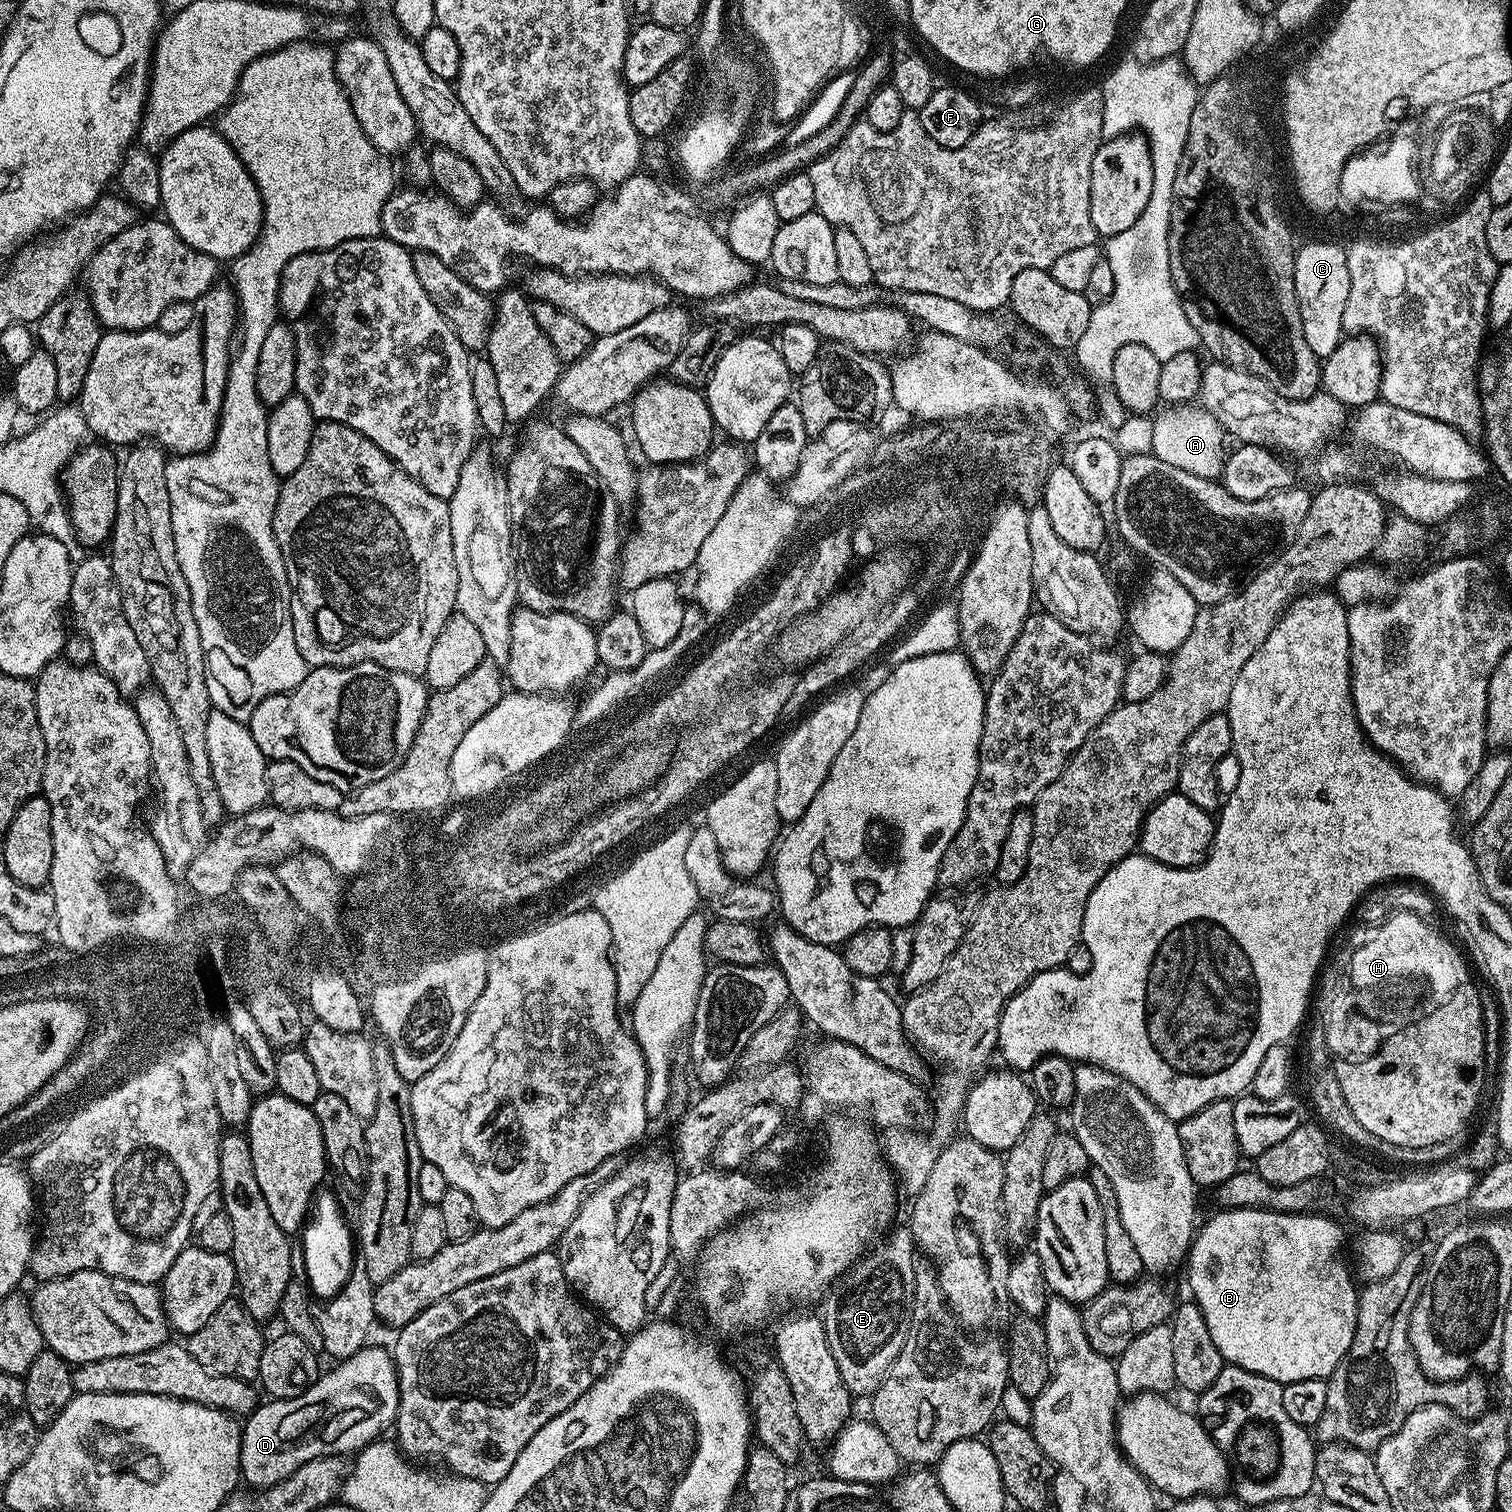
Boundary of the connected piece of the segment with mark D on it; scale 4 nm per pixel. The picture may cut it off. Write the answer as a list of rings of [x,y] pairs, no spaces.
[[[365,1347],[358,1349],[352,1356],[347,1356],[346,1359],[333,1363],[332,1369],[327,1369],[326,1374],[316,1379],[315,1384],[311,1384],[308,1389],[302,1393],[297,1400],[273,1400],[269,1399],[268,1404],[261,1403],[250,1415],[246,1418],[246,1423],[240,1430],[240,1474],[245,1481],[256,1484],[252,1486],[267,1486],[269,1484],[277,1484],[279,1480],[285,1480],[290,1472],[296,1471],[297,1467],[306,1463],[310,1458],[319,1458],[321,1456],[339,1456],[347,1457],[347,1452],[355,1454],[361,1448],[365,1448],[369,1442],[381,1439],[383,1428],[391,1429],[394,1424],[394,1417],[398,1410],[398,1402],[400,1401],[400,1387],[398,1386],[398,1374],[396,1373],[396,1361],[393,1359],[391,1351],[384,1352],[368,1352]]]

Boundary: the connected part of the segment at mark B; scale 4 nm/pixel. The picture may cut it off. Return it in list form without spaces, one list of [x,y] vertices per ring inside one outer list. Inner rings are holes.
[[[1230,1208],[1227,1210],[1217,1211],[1217,1216],[1212,1216],[1208,1220],[1208,1224],[1201,1223],[1198,1231],[1195,1233],[1192,1246],[1188,1250],[1186,1257],[1186,1269],[1188,1268],[1188,1288],[1192,1291],[1191,1299],[1202,1310],[1202,1318],[1206,1318],[1206,1326],[1210,1326],[1210,1338],[1214,1338],[1214,1346],[1218,1346],[1218,1350],[1224,1356],[1225,1361],[1229,1365],[1237,1368],[1245,1368],[1259,1376],[1265,1376],[1271,1380],[1277,1380],[1280,1384],[1289,1384],[1295,1380],[1305,1380],[1306,1378],[1314,1378],[1315,1380],[1323,1380],[1331,1376],[1332,1372],[1338,1366],[1338,1362],[1342,1362],[1342,1358],[1346,1354],[1346,1350],[1350,1350],[1350,1342],[1354,1342],[1354,1330],[1358,1322],[1358,1306],[1360,1298],[1358,1295],[1357,1285],[1354,1283],[1353,1277],[1348,1276],[1316,1276],[1332,1259],[1336,1256],[1336,1251],[1340,1248],[1340,1228],[1332,1220],[1327,1220],[1324,1216],[1312,1216],[1313,1214],[1297,1214],[1295,1212],[1273,1212],[1266,1208]]]

